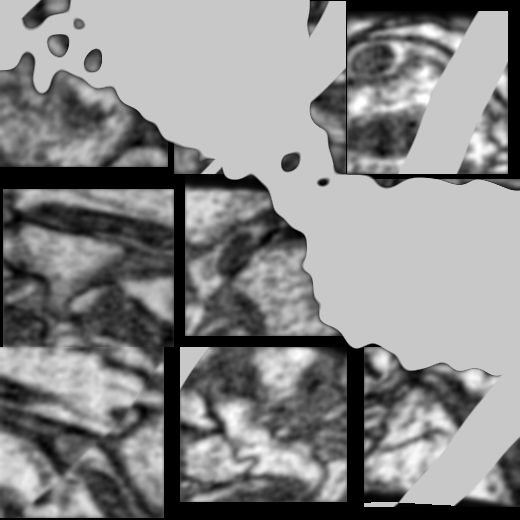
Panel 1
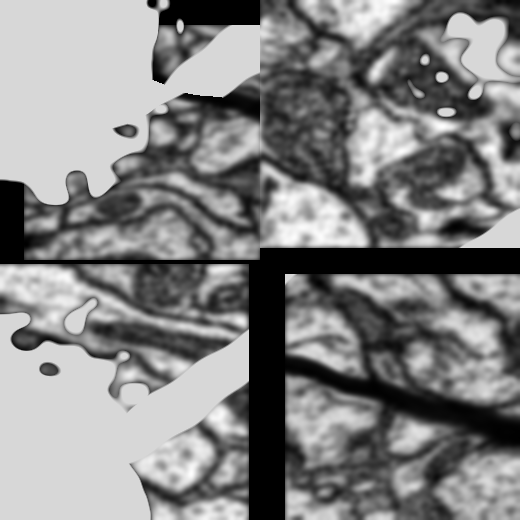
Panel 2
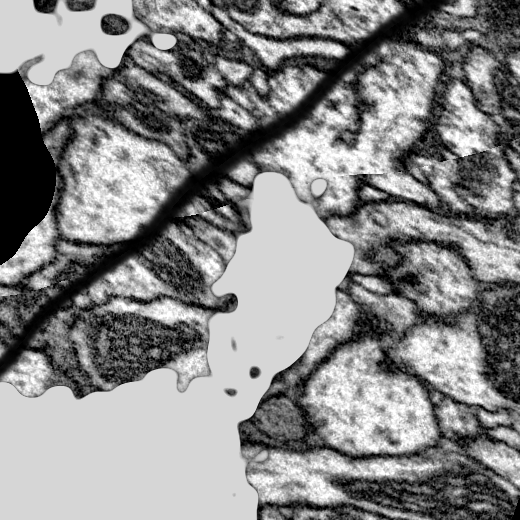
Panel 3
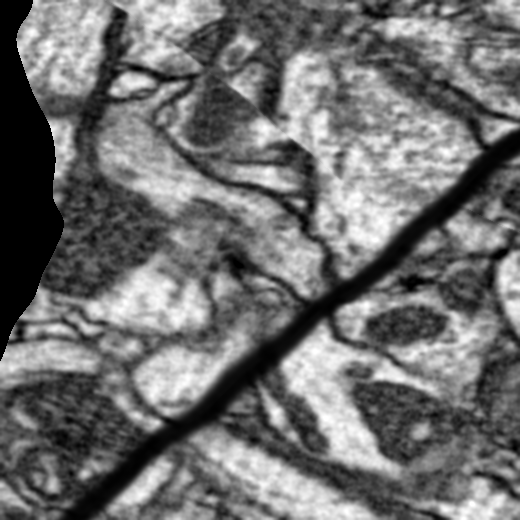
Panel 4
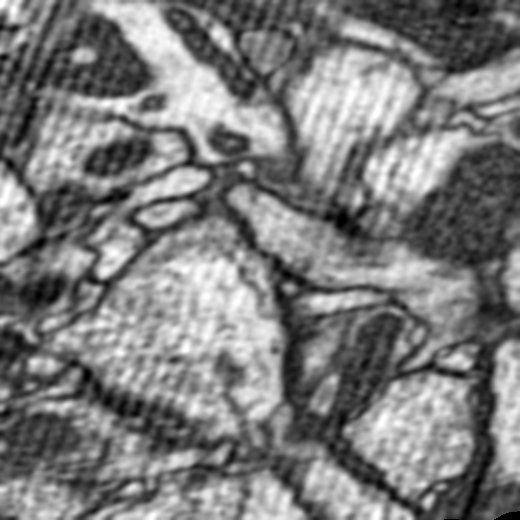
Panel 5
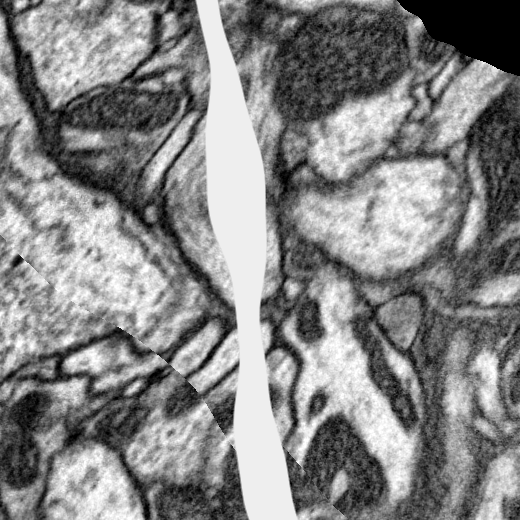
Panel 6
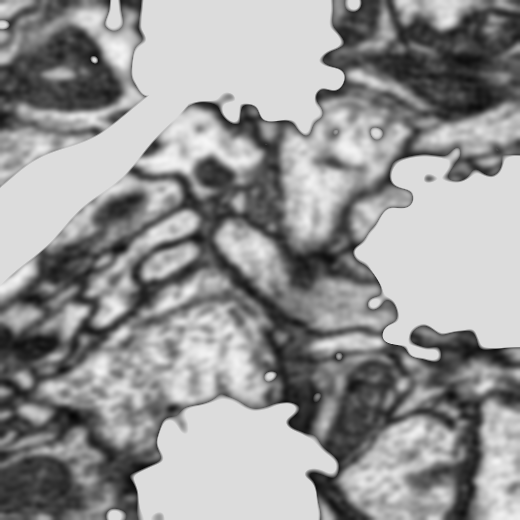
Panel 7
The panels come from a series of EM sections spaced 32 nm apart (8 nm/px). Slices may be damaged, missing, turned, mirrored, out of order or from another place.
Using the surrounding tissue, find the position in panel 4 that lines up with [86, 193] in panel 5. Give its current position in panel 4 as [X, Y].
[443, 293]

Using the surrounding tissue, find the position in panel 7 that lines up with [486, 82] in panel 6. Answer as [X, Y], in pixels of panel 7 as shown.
[509, 119]

